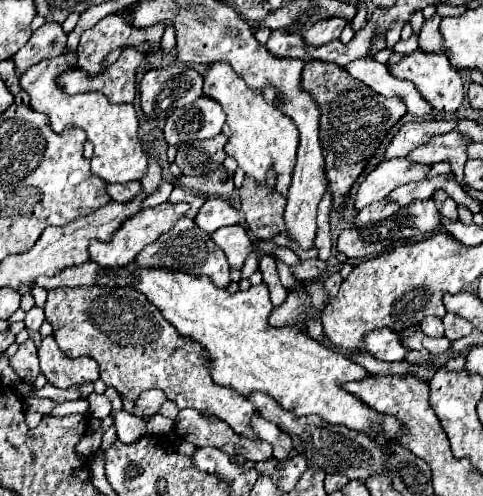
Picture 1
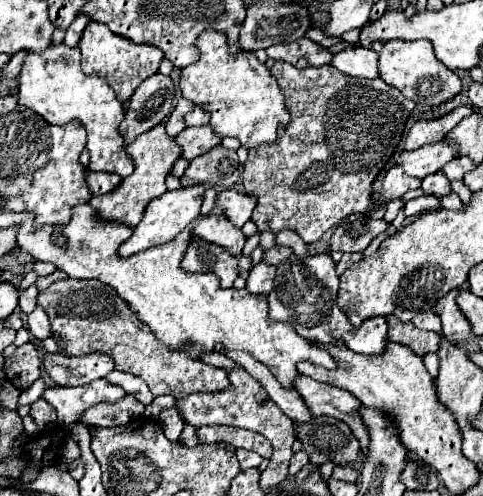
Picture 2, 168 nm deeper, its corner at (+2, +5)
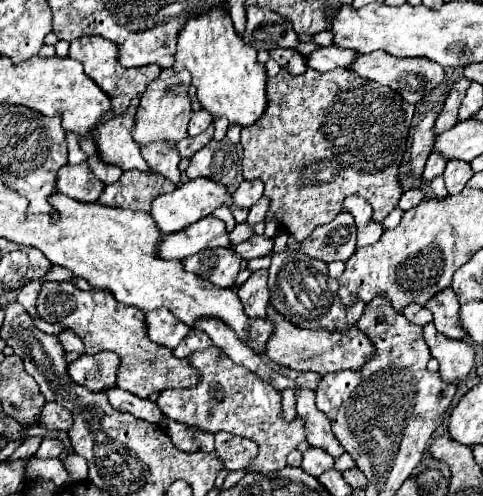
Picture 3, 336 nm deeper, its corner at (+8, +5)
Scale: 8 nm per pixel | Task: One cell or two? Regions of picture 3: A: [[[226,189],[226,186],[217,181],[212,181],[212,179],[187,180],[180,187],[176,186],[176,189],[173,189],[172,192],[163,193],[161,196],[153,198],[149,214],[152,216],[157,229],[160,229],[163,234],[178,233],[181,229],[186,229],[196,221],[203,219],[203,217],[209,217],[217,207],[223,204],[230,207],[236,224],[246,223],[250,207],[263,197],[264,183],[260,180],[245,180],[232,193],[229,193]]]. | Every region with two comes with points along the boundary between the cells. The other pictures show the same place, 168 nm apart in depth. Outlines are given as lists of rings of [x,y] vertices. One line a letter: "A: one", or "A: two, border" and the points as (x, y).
A: two, border (229, 193), (228, 199), (233, 204), (237, 207), (248, 209)

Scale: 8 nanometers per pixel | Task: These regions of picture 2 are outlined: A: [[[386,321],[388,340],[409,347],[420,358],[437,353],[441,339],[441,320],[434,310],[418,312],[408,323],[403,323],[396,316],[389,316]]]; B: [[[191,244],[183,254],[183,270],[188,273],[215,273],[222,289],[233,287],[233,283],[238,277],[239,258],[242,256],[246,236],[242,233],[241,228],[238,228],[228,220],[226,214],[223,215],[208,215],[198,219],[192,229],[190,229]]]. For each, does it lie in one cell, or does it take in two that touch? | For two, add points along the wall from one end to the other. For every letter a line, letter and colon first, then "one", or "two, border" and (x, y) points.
A: two, border (411, 323), (419, 328), (440, 333)
B: two, border (191, 241), (193, 239), (201, 239), (219, 244), (238, 258)

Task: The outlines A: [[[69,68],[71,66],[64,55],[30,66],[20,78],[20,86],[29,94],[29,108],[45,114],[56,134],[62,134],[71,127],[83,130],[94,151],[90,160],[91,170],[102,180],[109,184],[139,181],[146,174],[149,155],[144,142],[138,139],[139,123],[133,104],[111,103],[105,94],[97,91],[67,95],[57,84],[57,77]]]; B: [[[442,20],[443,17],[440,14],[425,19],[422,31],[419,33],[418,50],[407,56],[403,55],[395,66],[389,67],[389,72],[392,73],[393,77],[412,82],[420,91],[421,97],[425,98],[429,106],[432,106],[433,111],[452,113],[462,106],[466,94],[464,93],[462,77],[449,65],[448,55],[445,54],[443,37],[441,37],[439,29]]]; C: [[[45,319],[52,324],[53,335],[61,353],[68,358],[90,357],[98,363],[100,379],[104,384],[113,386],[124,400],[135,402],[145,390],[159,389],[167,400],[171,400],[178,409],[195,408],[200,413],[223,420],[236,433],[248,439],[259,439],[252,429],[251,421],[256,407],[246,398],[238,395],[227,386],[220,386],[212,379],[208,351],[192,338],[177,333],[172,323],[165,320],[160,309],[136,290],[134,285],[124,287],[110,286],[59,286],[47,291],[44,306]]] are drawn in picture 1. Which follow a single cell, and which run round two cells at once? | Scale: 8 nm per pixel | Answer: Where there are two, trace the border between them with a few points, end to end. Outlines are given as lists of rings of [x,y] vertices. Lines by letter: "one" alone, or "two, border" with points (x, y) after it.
A: one
B: two, border (418, 49), (426, 53), (444, 53)
C: one

